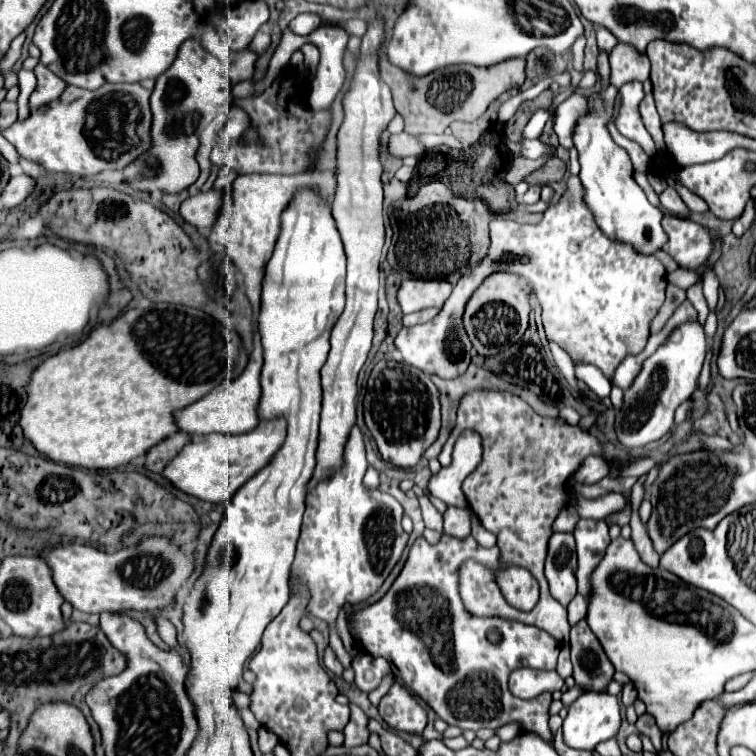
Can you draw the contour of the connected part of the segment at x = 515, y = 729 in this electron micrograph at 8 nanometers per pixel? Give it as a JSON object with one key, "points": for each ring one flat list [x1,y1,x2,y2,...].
{"points":[[508,722,508,724,500,726,500,728,496,728,494,732,496,732,496,736,498,736,502,742,508,742,508,740,512,740,516,734,520,734,520,724,518,724,518,722]]}

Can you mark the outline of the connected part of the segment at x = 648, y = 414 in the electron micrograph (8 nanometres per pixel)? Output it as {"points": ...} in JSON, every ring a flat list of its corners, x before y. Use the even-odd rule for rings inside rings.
{"points":[[698,320,680,324,670,332,666,342,644,360,640,374,632,386,624,390,624,404,616,414,616,436,628,448,642,448,668,434,674,424,674,410,692,396,698,386,698,376,706,358,706,336],[666,374,666,384,664,384]]}

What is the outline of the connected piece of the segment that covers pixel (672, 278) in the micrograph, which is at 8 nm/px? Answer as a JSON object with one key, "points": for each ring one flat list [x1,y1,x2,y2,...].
{"points":[[678,268,678,270,666,274,666,280,670,284,674,284,674,286,680,286,682,290,686,290,688,286,692,286,698,278,700,278,698,272,692,272,692,270,686,270,686,268]]}

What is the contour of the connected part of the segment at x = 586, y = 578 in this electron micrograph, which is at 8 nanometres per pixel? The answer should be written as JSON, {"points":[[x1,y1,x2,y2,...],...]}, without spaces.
{"points":[[578,520,574,528,576,548,578,548,578,566,576,578,578,593,590,594,590,576,604,556,606,546,610,544,608,524,604,520]]}

